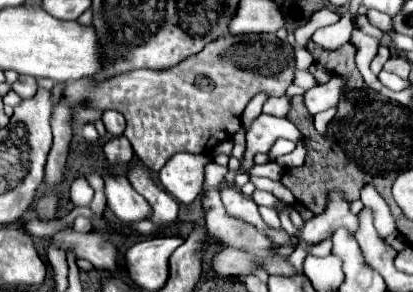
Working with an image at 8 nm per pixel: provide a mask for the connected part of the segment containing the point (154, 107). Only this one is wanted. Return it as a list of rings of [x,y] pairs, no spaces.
[[[245,34],[245,36],[221,36],[209,42],[199,54],[189,56],[181,64],[167,72],[133,70],[129,74],[115,76],[105,84],[93,84],[89,80],[71,80],[65,86],[65,102],[53,110],[53,146],[47,156],[45,178],[47,186],[53,186],[61,178],[65,166],[69,142],[71,142],[71,104],[87,102],[97,108],[117,110],[127,120],[125,136],[131,142],[139,160],[159,172],[175,152],[209,154],[215,146],[215,138],[223,140],[225,132],[233,134],[241,126],[241,114],[253,94],[265,90],[269,96],[283,96],[293,80],[295,60],[293,48],[279,40],[275,34]]]

